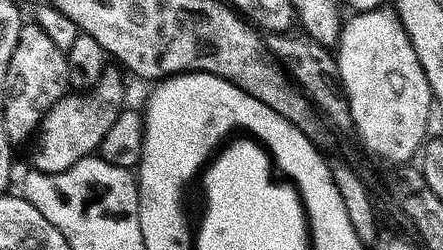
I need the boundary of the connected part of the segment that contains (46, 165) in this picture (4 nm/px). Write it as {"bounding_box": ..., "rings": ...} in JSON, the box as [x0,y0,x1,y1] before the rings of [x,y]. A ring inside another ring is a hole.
{"bounding_box":[33,96,128,174],"rings":[[[68,96],[48,112],[48,116],[38,127],[34,146],[33,169],[39,174],[59,174],[68,172],[80,160],[93,158],[101,151],[102,142],[112,131],[122,112],[127,109],[128,103],[122,98],[104,98],[97,96],[84,100],[81,96]]]}

